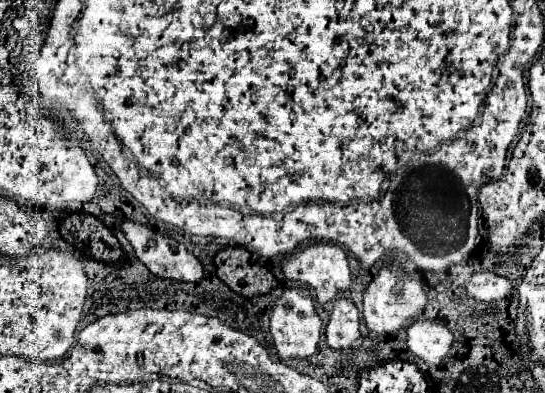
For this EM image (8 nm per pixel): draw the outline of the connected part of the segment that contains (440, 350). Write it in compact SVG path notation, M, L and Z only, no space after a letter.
M419 320L407 328L409 350L431 366L441 366L453 346L453 334L439 322Z

